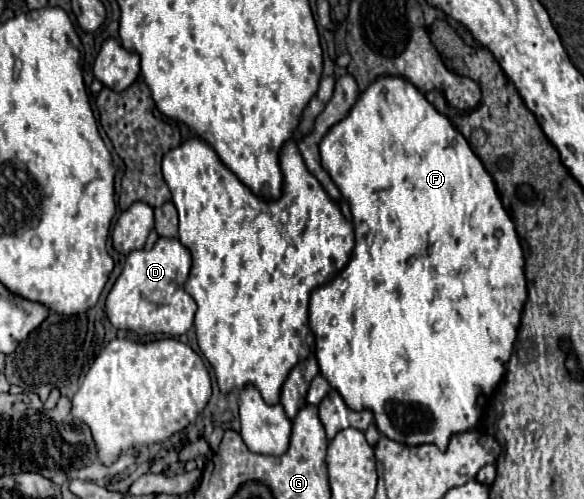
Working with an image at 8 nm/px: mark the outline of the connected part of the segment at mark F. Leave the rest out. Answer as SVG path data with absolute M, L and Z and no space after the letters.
M379 76L375 84L369 84L365 92L359 94L353 108L343 120L333 124L319 144L321 166L329 172L343 198L351 206L353 226L355 226L355 248L349 264L327 284L319 286L311 294L309 302L309 324L315 334L315 356L321 374L327 378L331 388L335 388L351 410L369 408L375 416L377 428L391 440L403 442L407 446L435 444L441 450L447 448L451 434L465 432L473 428L481 418L479 402L489 398L505 374L505 364L511 356L513 342L517 338L521 308L527 298L525 274L523 274L523 248L519 244L515 226L501 204L495 182L491 174L483 168L479 156L471 150L463 134L451 124L451 120L435 110L435 106L425 98L403 76Z

